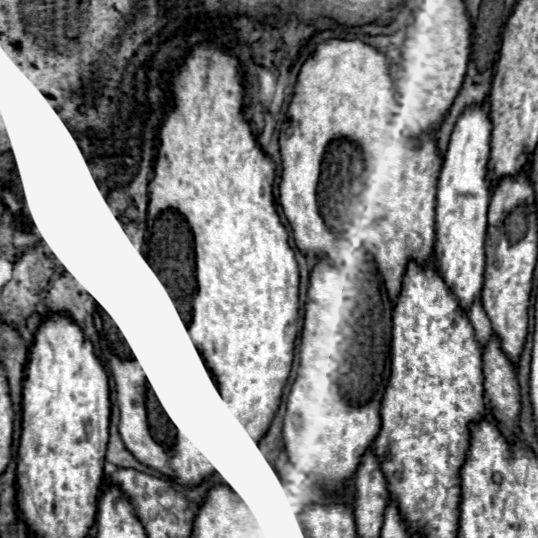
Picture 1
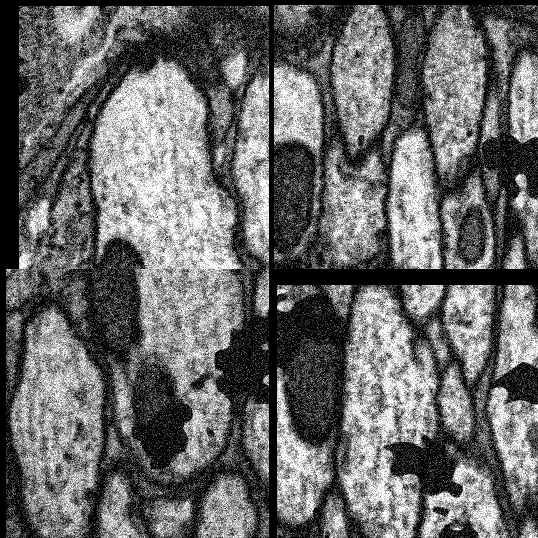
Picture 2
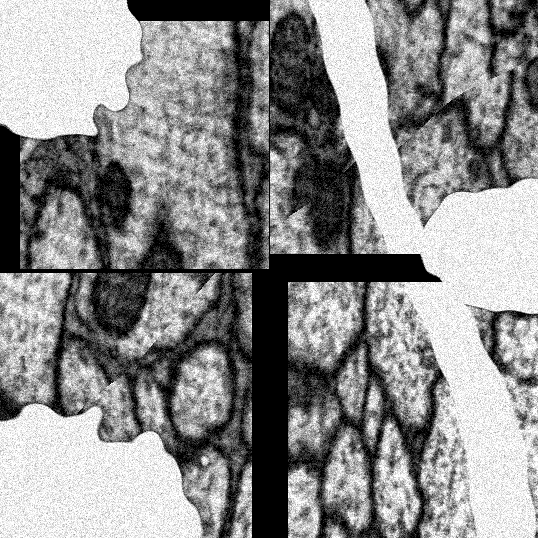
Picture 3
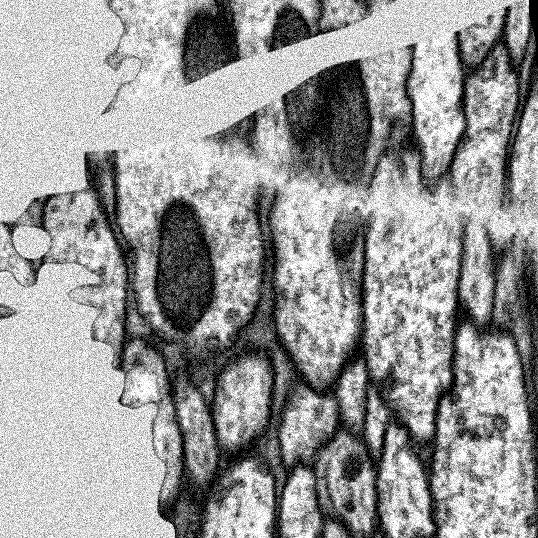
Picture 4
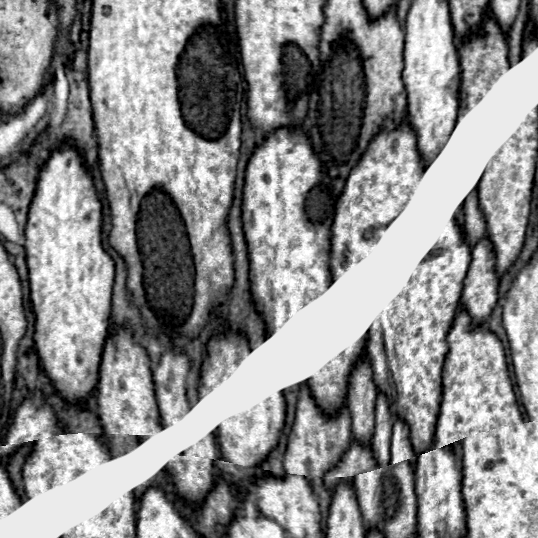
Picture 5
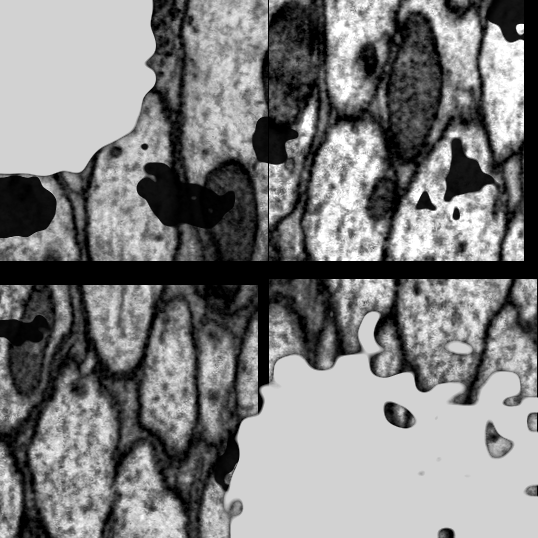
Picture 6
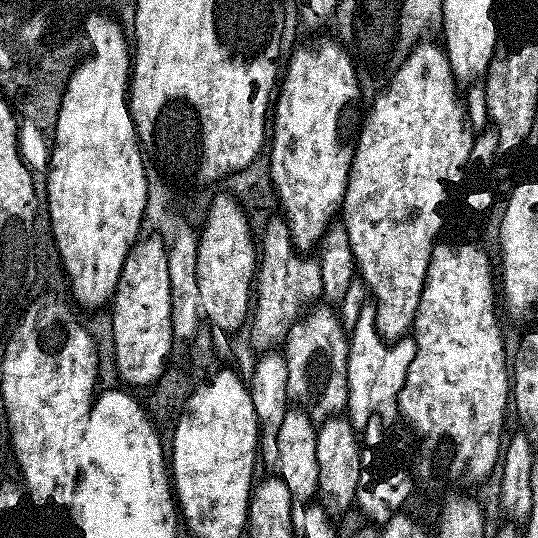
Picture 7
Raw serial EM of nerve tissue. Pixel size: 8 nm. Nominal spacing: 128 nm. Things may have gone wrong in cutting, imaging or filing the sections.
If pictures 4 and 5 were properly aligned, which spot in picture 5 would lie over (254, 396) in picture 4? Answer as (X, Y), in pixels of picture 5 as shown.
(260, 445)

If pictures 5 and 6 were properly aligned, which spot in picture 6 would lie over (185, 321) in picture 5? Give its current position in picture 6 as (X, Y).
(228, 332)

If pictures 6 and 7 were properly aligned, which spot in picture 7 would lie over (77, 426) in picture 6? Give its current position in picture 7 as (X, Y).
(46, 386)

